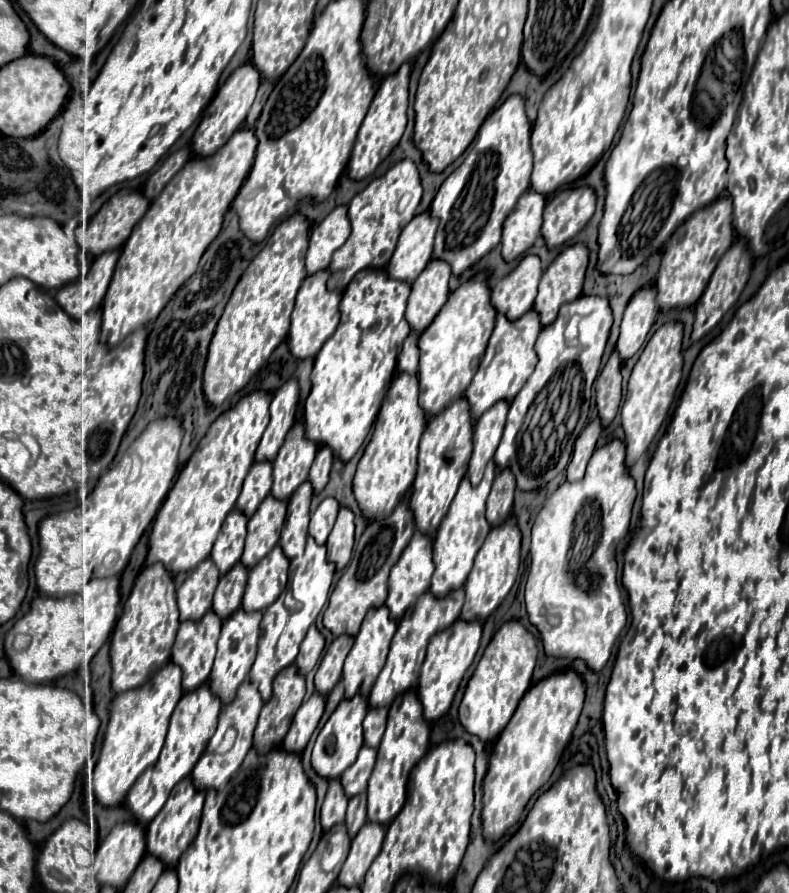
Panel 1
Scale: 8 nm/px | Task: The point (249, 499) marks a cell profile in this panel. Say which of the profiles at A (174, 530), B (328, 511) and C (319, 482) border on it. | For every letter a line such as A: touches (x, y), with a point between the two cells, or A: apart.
A: touches (242, 483)
B: apart
C: apart

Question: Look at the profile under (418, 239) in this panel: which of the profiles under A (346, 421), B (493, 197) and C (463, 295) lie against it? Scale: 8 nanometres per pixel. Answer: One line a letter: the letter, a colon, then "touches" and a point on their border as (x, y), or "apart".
A: touches (395, 279)
B: touches (435, 232)
C: apart

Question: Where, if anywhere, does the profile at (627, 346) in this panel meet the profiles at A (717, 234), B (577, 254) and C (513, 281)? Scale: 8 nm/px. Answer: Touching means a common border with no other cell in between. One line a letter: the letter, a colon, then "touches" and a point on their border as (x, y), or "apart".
A: touches (656, 297)
B: apart
C: apart

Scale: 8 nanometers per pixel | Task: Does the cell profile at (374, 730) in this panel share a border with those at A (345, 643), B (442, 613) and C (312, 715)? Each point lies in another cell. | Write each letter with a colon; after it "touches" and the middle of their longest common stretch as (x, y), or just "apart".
A: apart
B: touches (378, 707)
C: apart

